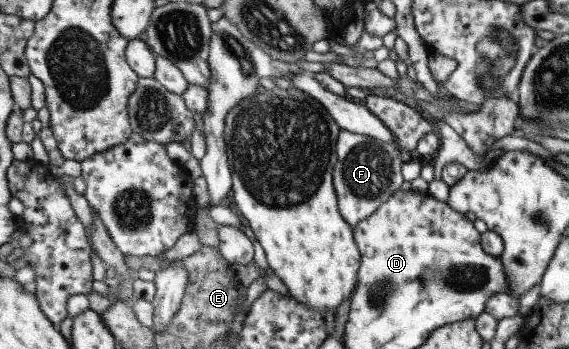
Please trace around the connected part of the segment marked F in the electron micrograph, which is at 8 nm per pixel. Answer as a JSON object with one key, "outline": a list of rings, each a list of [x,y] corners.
{"outline":[[[342,129],[336,143],[339,157],[333,177],[339,195],[340,215],[356,228],[363,220],[372,216],[384,202],[404,184],[403,165],[406,156],[398,146],[372,137]]]}

